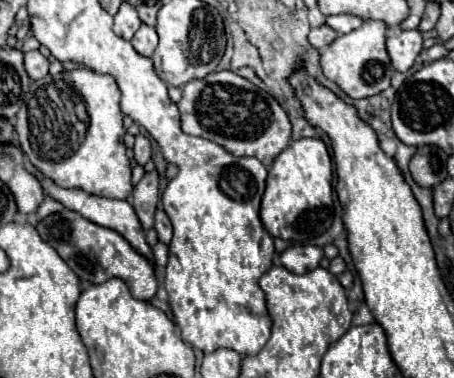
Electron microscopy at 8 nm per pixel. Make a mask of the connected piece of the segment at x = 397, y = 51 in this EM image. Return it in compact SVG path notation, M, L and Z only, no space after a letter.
M402 30L388 38L386 50L390 54L392 66L398 72L406 72L412 68L416 56L422 50L422 32L420 30Z

